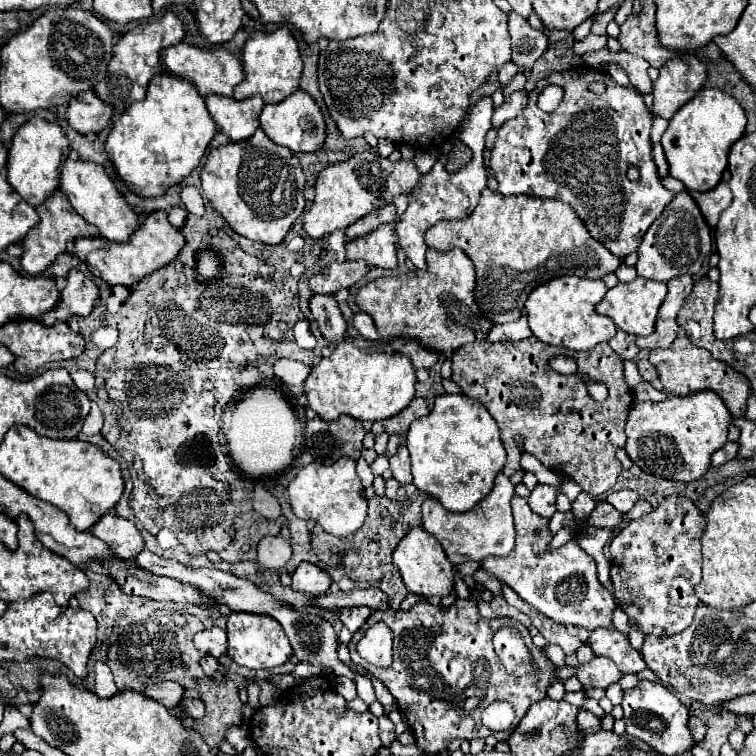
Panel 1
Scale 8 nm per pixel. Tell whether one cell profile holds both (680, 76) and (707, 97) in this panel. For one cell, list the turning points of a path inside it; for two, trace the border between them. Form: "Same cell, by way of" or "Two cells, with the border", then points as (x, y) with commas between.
Two cells, with the border (669, 121), (686, 102), (689, 102), (698, 93), (698, 90), (705, 87)

